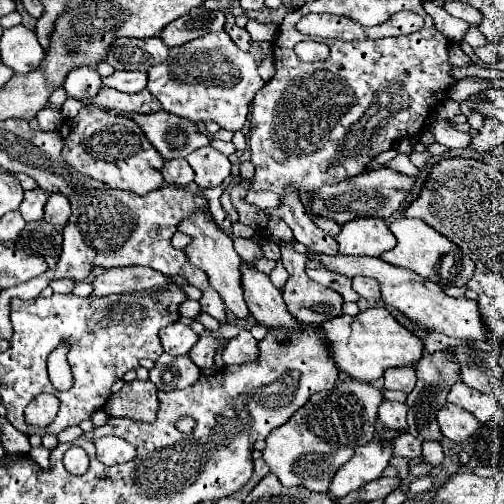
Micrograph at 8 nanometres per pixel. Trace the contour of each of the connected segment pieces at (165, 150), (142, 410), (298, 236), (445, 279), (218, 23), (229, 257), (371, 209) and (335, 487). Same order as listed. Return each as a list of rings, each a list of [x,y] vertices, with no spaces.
[[[156,111],[148,115],[144,113],[120,113],[120,115],[136,121],[136,125],[142,127],[148,141],[166,161],[186,157],[198,147],[210,145],[210,139],[204,133],[200,133],[196,125],[192,125],[186,119],[180,119],[178,115],[166,111]]]
[[[132,381],[114,393],[106,403],[106,413],[110,417],[130,417],[138,421],[154,421],[156,417],[156,399],[158,389],[152,381]]]
[[[288,187],[286,197],[282,197],[282,205],[278,209],[266,211],[270,217],[280,217],[292,231],[294,239],[304,243],[310,251],[320,251],[324,255],[336,255],[338,243],[334,237],[326,235],[322,229],[318,229],[312,219],[304,213],[304,207],[298,199],[298,193]]]
[[[402,217],[402,219],[396,219],[390,225],[390,231],[394,233],[394,237],[396,237],[398,243],[396,243],[396,247],[392,251],[382,253],[382,259],[386,263],[412,269],[414,273],[418,273],[418,275],[434,281],[440,287],[448,287],[448,285],[464,287],[466,281],[472,277],[472,273],[474,273],[472,259],[468,255],[464,255],[460,251],[460,247],[456,247],[450,239],[446,239],[444,235],[440,235],[436,229],[432,229],[424,221]]]
[[[196,9],[196,11],[190,11],[188,15],[172,21],[168,27],[164,27],[160,37],[168,47],[178,47],[192,39],[198,39],[200,35],[206,35],[208,31],[222,31],[222,29],[224,29],[222,11]]]
[[[192,211],[192,215],[188,219],[180,221],[178,227],[180,233],[188,235],[192,241],[190,245],[184,249],[184,255],[188,255],[188,261],[194,267],[200,267],[210,281],[210,287],[218,291],[218,295],[222,297],[222,301],[226,303],[226,307],[236,315],[236,317],[248,317],[250,311],[246,307],[246,301],[242,297],[242,287],[240,287],[240,271],[238,265],[242,263],[242,259],[238,257],[238,253],[232,247],[232,239],[228,235],[222,233],[220,227],[216,227],[214,217],[210,211]]]
[[[374,169],[374,171],[366,171],[362,175],[344,179],[336,185],[326,185],[322,187],[314,201],[312,201],[312,209],[314,213],[320,213],[324,217],[330,217],[338,223],[348,223],[360,217],[382,217],[388,219],[390,215],[394,215],[400,205],[406,201],[406,197],[412,193],[412,187],[416,185],[416,179],[410,175],[404,175],[400,171],[394,169]]]
[[[372,439],[372,443],[356,447],[356,455],[352,455],[352,459],[344,463],[344,467],[340,467],[338,473],[334,475],[330,483],[330,493],[336,499],[342,499],[348,493],[356,491],[358,487],[364,487],[364,483],[380,479],[382,471],[388,467],[392,457],[394,457],[392,441]]]

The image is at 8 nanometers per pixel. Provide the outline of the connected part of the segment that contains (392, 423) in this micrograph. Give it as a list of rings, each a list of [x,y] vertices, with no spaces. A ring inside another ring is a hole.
[[[382,401],[378,409],[378,421],[384,425],[388,431],[404,431],[406,429],[406,403],[396,403],[396,401]]]

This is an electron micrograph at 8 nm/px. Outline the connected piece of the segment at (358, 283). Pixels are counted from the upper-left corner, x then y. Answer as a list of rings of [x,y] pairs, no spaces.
[[[354,277],[352,279],[352,289],[364,297],[364,299],[374,299],[378,301],[380,299],[380,287],[374,279],[368,279],[368,277]]]

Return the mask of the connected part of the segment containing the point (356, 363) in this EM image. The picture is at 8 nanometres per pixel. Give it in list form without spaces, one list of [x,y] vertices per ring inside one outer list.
[[[370,307],[354,317],[338,315],[326,321],[322,329],[322,339],[328,343],[330,355],[338,369],[364,383],[376,383],[390,367],[414,367],[424,353],[422,339],[400,325],[384,307]]]

